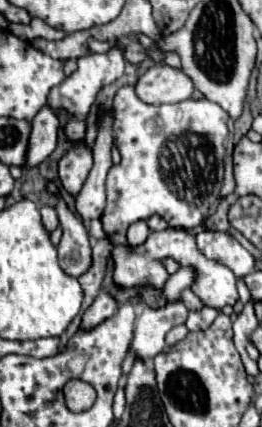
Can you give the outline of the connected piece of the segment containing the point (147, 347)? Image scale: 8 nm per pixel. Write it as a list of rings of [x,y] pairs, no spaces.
[[[181,300],[167,302],[161,308],[151,308],[145,304],[135,322],[131,352],[141,360],[155,358],[159,352],[165,350],[167,332],[173,326],[183,324],[185,318],[187,318],[187,308]]]

